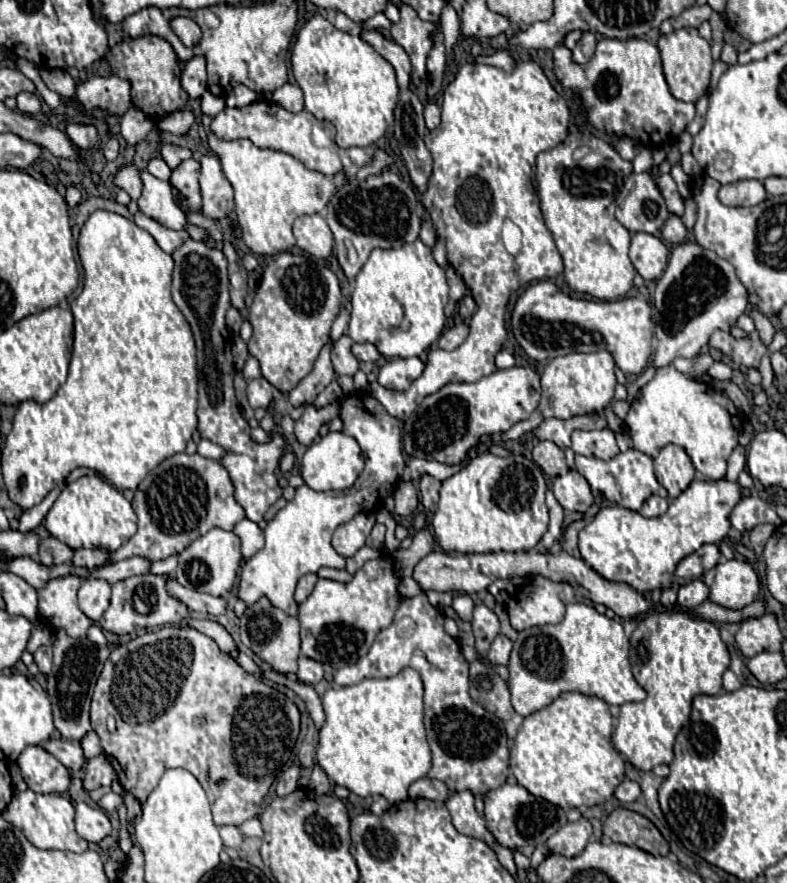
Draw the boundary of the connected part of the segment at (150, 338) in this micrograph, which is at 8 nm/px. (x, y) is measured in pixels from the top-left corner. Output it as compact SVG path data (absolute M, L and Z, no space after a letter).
M95 210L89 220L83 224L79 240L79 258L85 270L85 282L83 292L77 296L77 300L71 304L71 312L74 318L73 354L69 364L69 376L65 384L59 386L55 398L51 398L47 404L37 404L33 400L23 402L15 414L13 430L7 436L7 444L1 456L3 462L3 478L5 486L9 490L9 498L21 508L27 510L35 504L39 504L53 488L55 484L63 482L67 474L75 468L91 468L101 472L117 490L135 490L139 482L151 472L159 462L165 458L171 458L177 452L185 452L185 444L191 438L191 434L197 428L197 362L195 362L195 340L191 334L191 328L179 308L171 300L171 272L173 272L173 258L171 254L163 252L155 238L141 230L133 220L123 218L119 214L107 212L107 210Z

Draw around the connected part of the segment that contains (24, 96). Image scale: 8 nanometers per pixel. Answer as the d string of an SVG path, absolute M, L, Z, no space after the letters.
M21 92L21 94L17 94L17 108L19 108L23 114L37 114L37 112L41 110L41 100L39 100L39 96L35 96L35 94Z

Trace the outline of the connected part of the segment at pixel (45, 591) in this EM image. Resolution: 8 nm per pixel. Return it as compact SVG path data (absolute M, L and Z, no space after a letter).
M51 578L41 590L37 590L39 596L39 618L47 622L53 630L65 630L71 638L85 638L89 626L95 626L97 622L89 620L77 606L77 600L73 600L73 586L79 586L79 578Z

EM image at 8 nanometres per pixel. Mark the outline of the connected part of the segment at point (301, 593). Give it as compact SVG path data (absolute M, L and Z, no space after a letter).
M305 574L299 578L299 584L297 584L297 592L295 592L295 600L301 604L305 602L305 598L313 592L315 588L315 582L317 582L317 574Z

